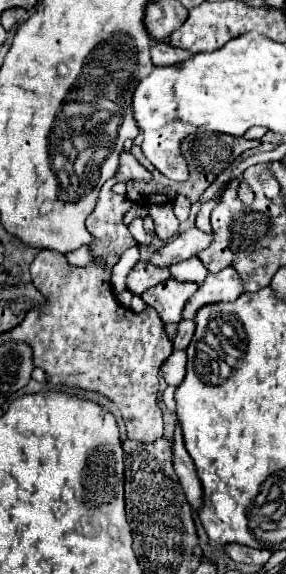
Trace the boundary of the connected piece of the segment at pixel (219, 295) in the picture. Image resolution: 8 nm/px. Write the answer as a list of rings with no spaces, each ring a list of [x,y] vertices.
[[[225,268],[217,274],[209,274],[203,284],[199,284],[199,290],[193,294],[193,298],[187,302],[183,310],[183,318],[195,318],[195,312],[213,302],[221,300],[235,300],[243,294],[243,280],[235,268]]]

